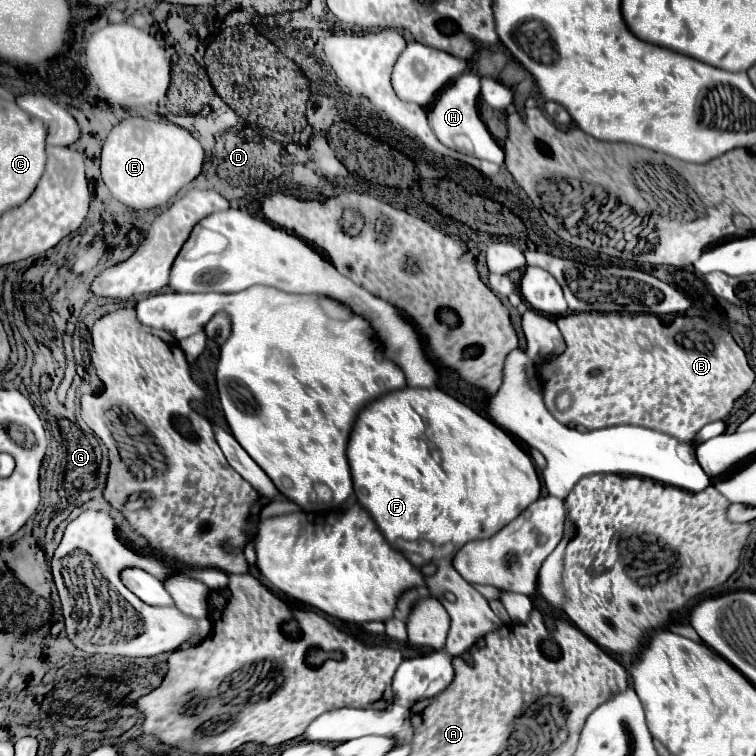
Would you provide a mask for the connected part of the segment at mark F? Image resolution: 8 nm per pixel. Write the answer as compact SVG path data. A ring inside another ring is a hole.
M404 387L404 389L398 389L398 391L386 393L386 395L378 397L376 401L372 401L370 405L366 405L354 421L354 427L352 427L352 433L350 433L350 439L348 439L346 455L348 455L348 463L350 463L350 471L352 471L356 499L362 503L362 507L366 507L370 511L376 525L380 527L380 531L384 533L384 537L388 539L388 543L392 547L396 547L396 543L400 539L402 541L430 541L436 547L442 547L446 543L454 543L456 547L464 547L470 541L488 539L494 533L498 533L502 527L506 527L510 521L514 521L514 517L518 517L530 503L534 503L540 497L540 481L538 481L536 467L534 467L532 459L502 429L498 429L492 421L478 415L468 405L460 403L458 399L454 399L452 395L448 395L440 389Z

